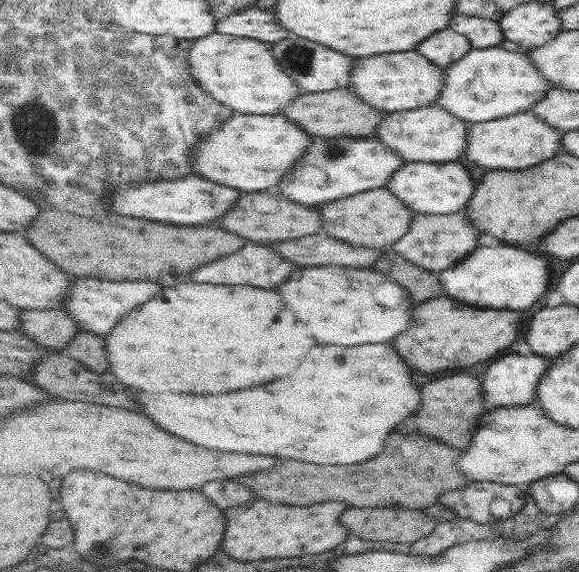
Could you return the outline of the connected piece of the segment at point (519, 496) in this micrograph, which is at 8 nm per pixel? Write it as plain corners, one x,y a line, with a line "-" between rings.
474,481
474,484
462,490
454,490
442,496
442,502
452,508
458,517
487,525
498,522
490,512
492,502
497,499
511,503
510,516
513,517
526,507
530,497
520,487
488,481

